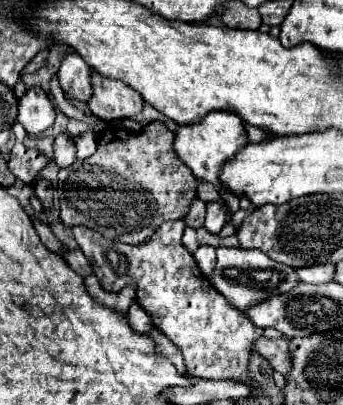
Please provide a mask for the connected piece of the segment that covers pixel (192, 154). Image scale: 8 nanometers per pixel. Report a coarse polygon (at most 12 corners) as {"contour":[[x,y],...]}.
{"contour":[[208,114],[180,126],[178,158],[214,184],[232,212],[238,196],[224,190],[220,170],[248,144],[236,114]]}

